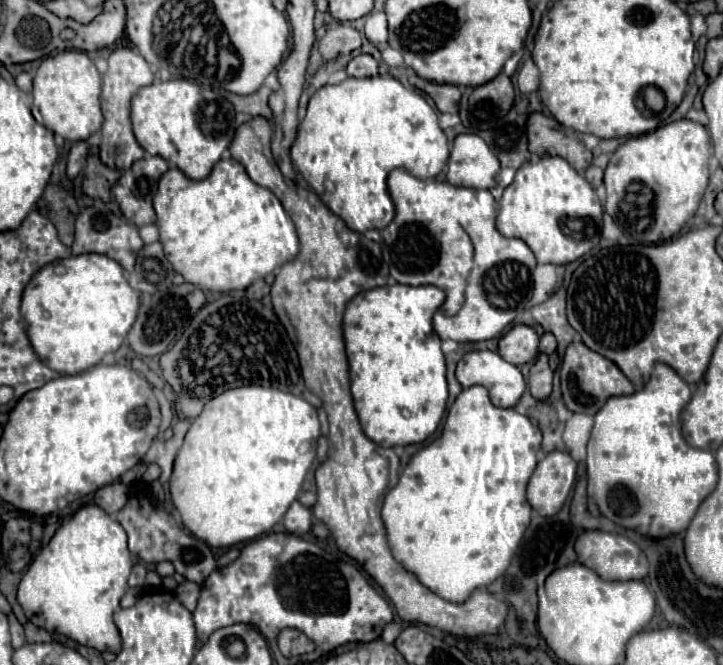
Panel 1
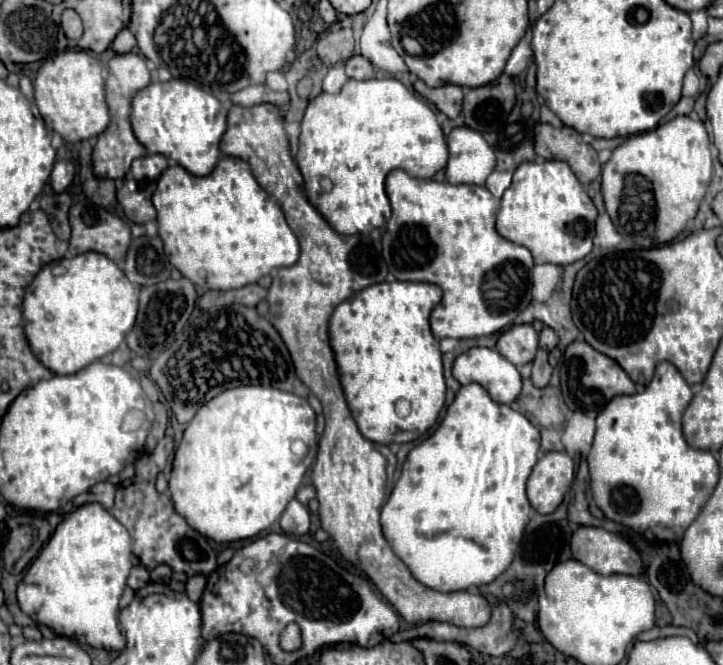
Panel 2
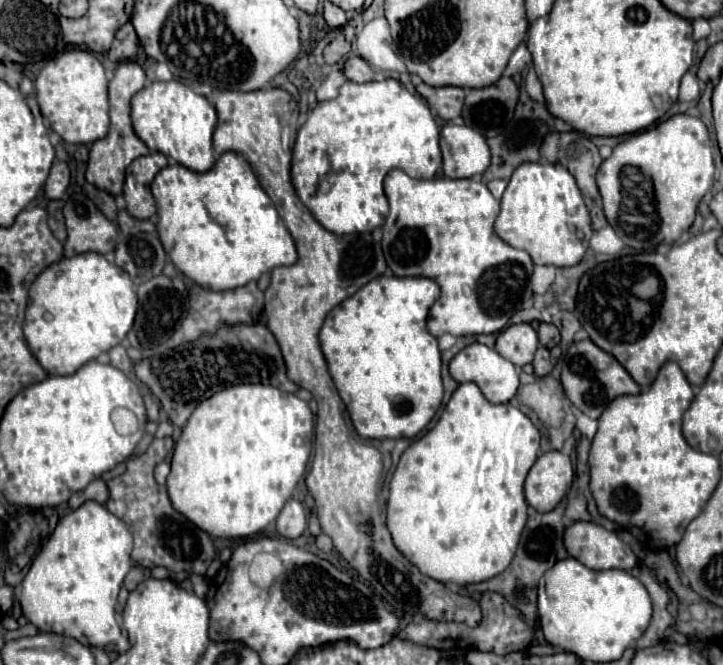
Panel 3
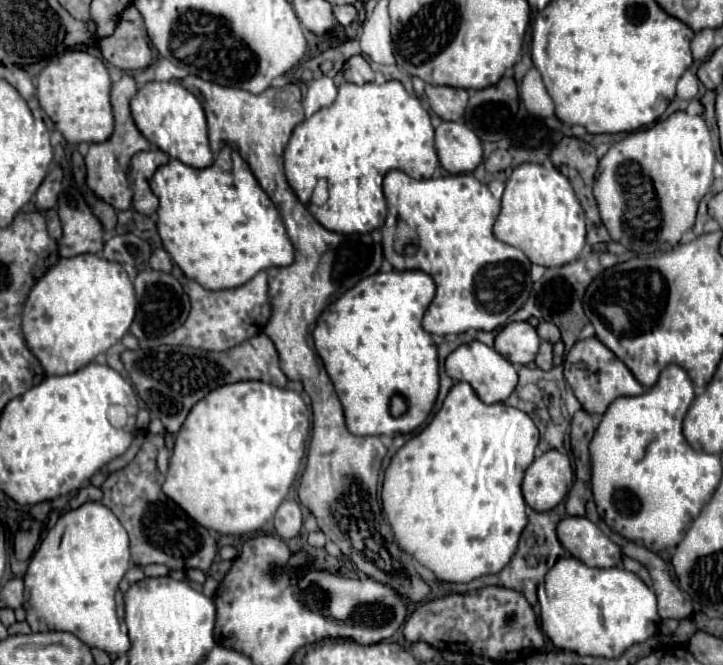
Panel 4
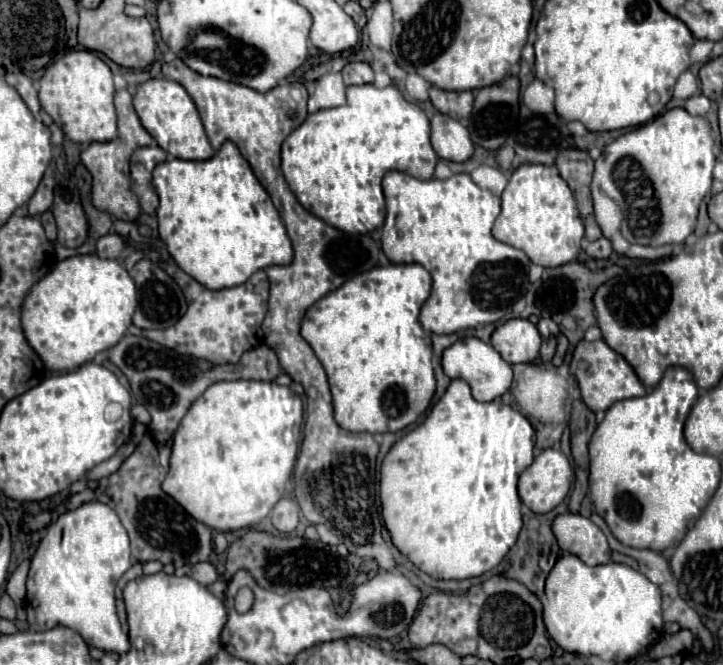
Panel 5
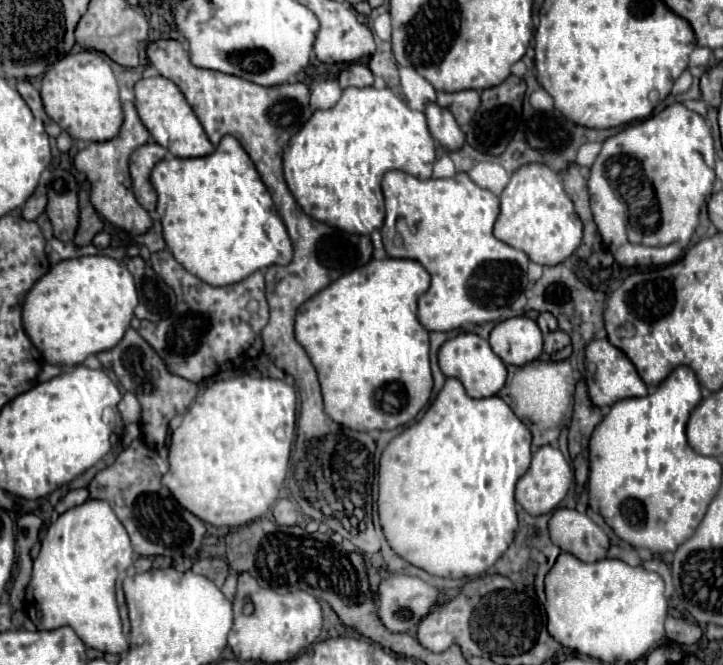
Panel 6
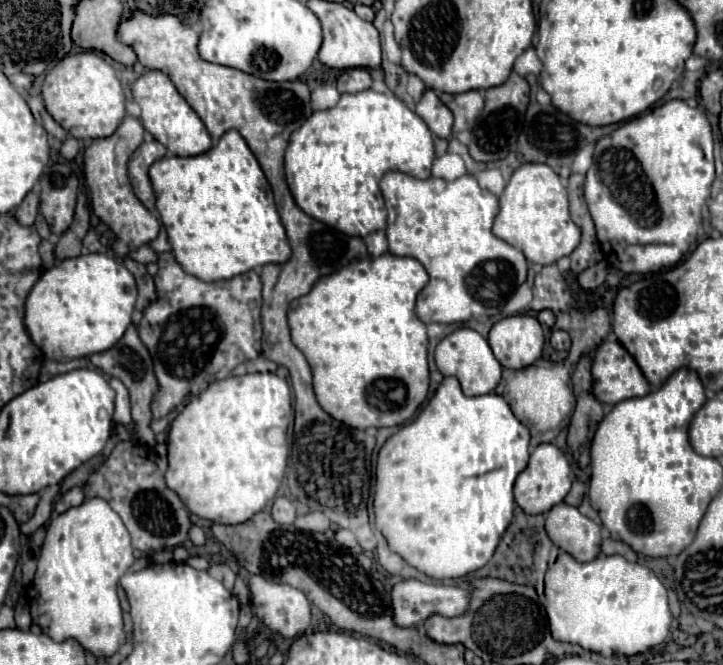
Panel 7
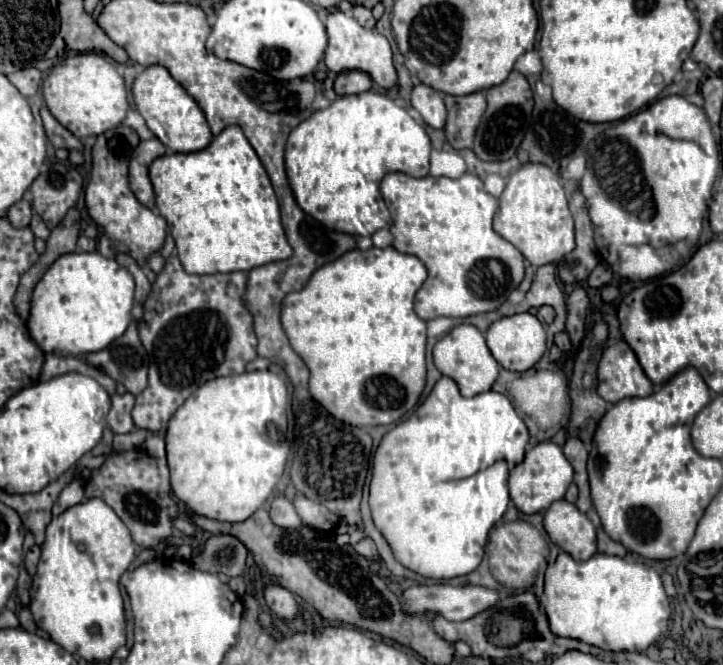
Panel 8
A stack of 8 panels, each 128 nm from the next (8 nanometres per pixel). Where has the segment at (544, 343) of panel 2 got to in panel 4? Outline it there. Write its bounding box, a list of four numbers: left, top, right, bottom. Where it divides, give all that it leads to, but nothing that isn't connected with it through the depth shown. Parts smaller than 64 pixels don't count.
[538,322,560,344]

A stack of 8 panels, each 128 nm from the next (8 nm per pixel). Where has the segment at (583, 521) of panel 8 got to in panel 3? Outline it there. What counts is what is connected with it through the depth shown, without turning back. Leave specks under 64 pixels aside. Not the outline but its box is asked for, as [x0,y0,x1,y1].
[564,522,636,570]

